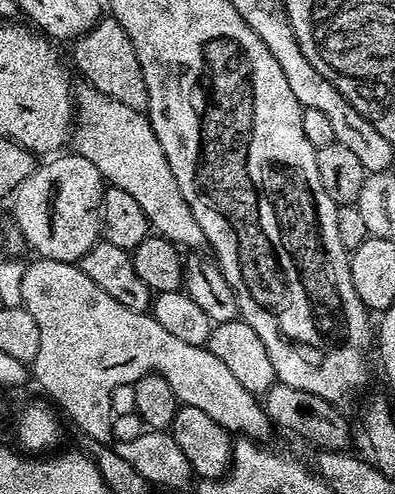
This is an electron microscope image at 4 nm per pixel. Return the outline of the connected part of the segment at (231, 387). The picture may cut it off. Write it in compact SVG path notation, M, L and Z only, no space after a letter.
M33 259L21 277L19 301L27 311L31 311L35 324L39 326L39 355L35 355L31 363L32 380L38 381L36 384L44 396L65 417L69 416L85 432L86 438L112 442L113 433L109 429L101 429L101 420L113 405L113 392L120 385L131 387L139 378L150 375L167 379L181 405L194 405L207 411L207 415L228 429L230 434L245 439L265 439L261 437L267 436L271 430L262 402L254 393L247 391L247 387L243 387L243 383L239 383L239 379L231 375L231 370L216 355L211 355L205 345L183 343L183 339L171 335L171 331L165 330L148 312L136 313L131 311L131 307L123 307L119 299L111 299L103 287L95 287L95 283L91 283L91 279L83 275L80 264Z

